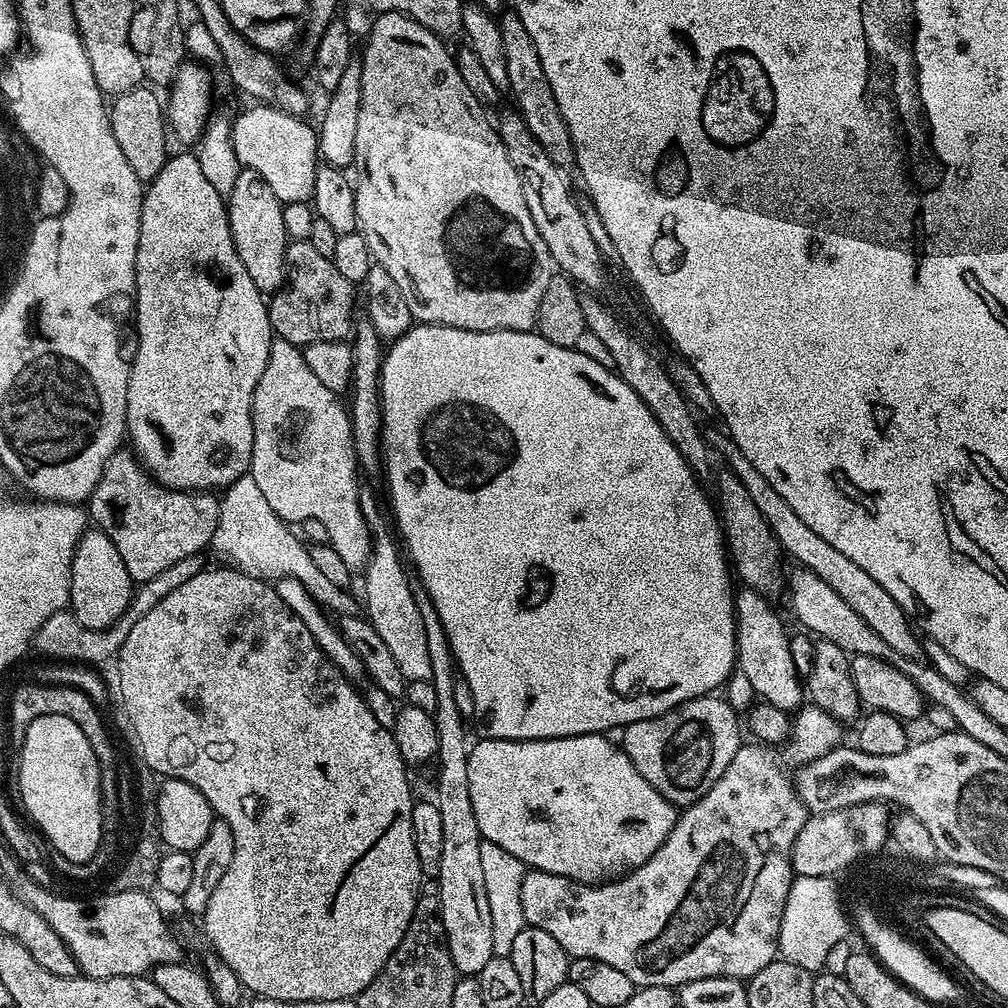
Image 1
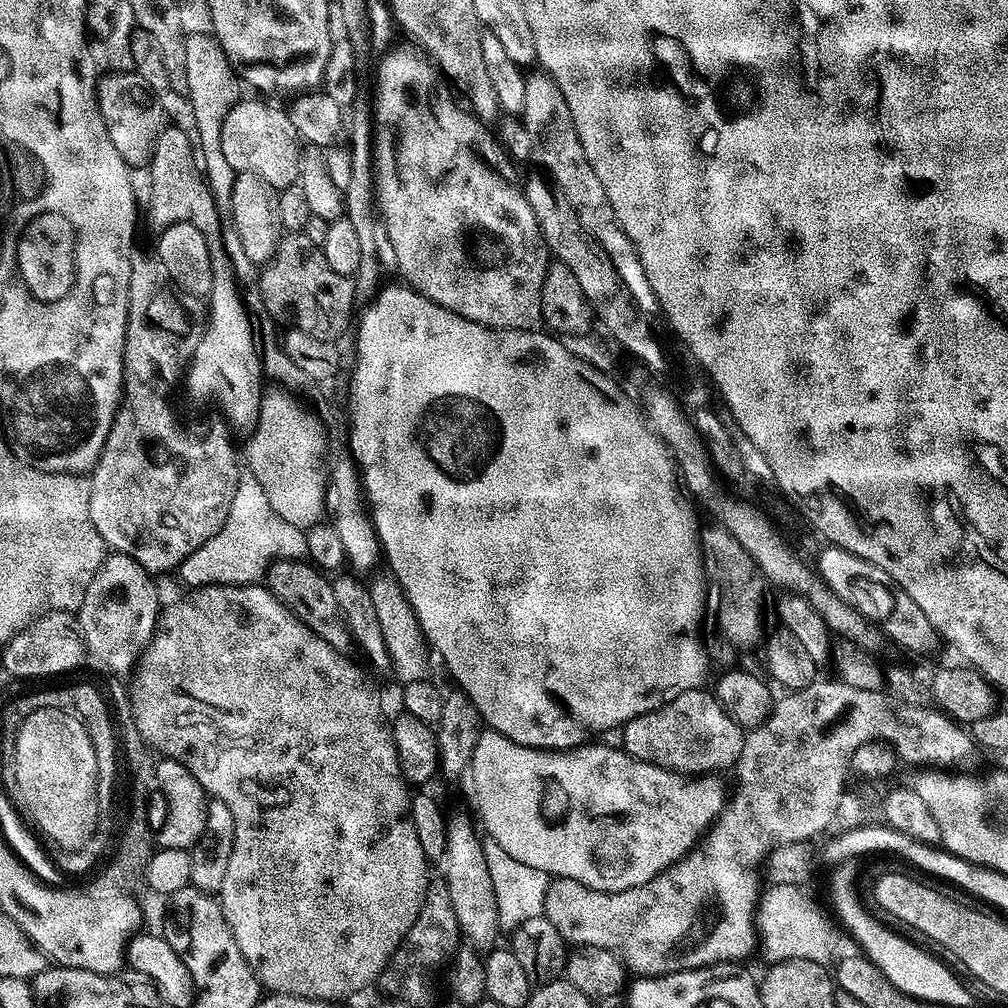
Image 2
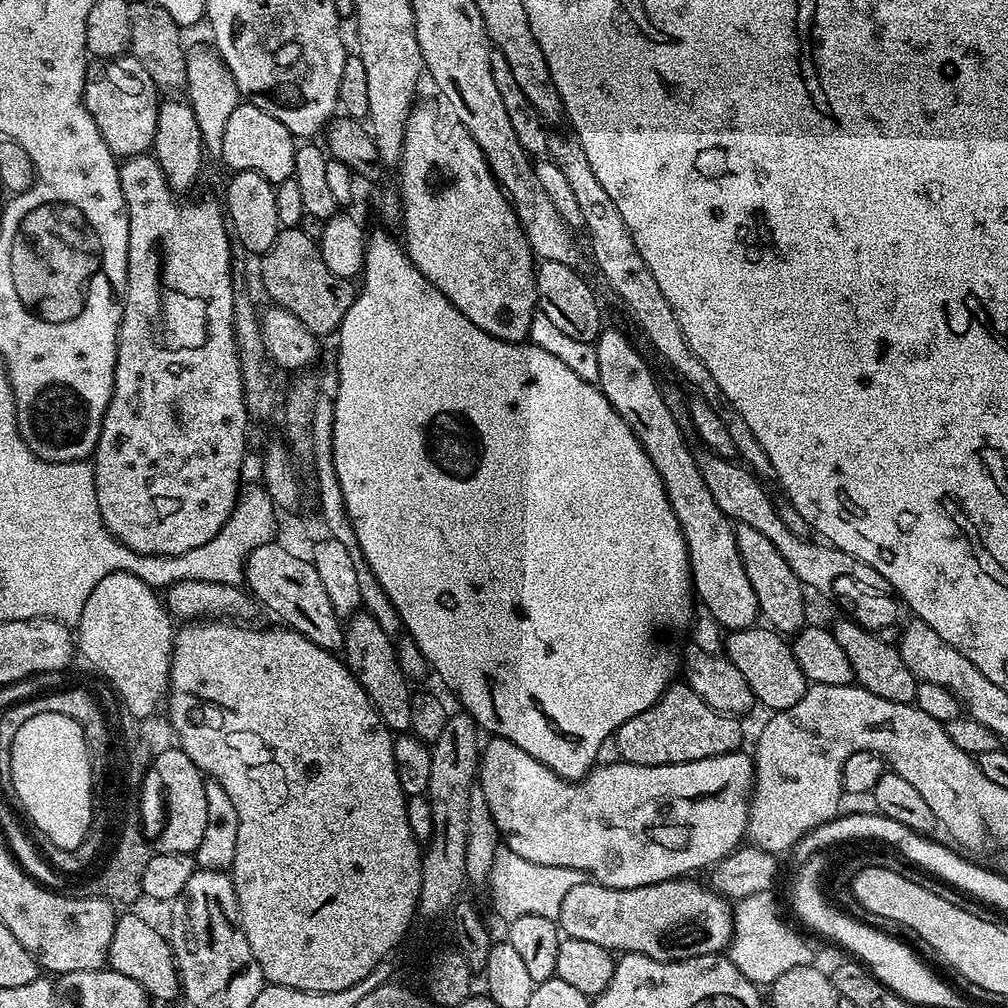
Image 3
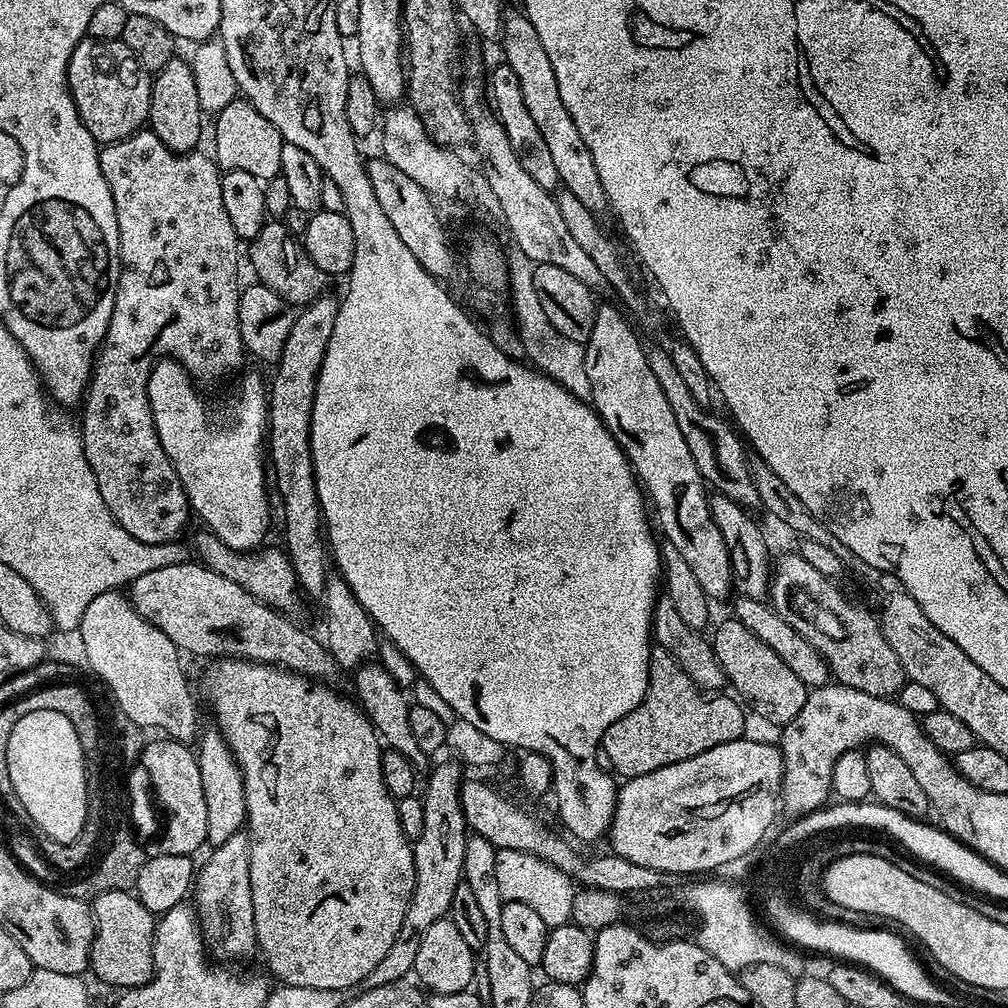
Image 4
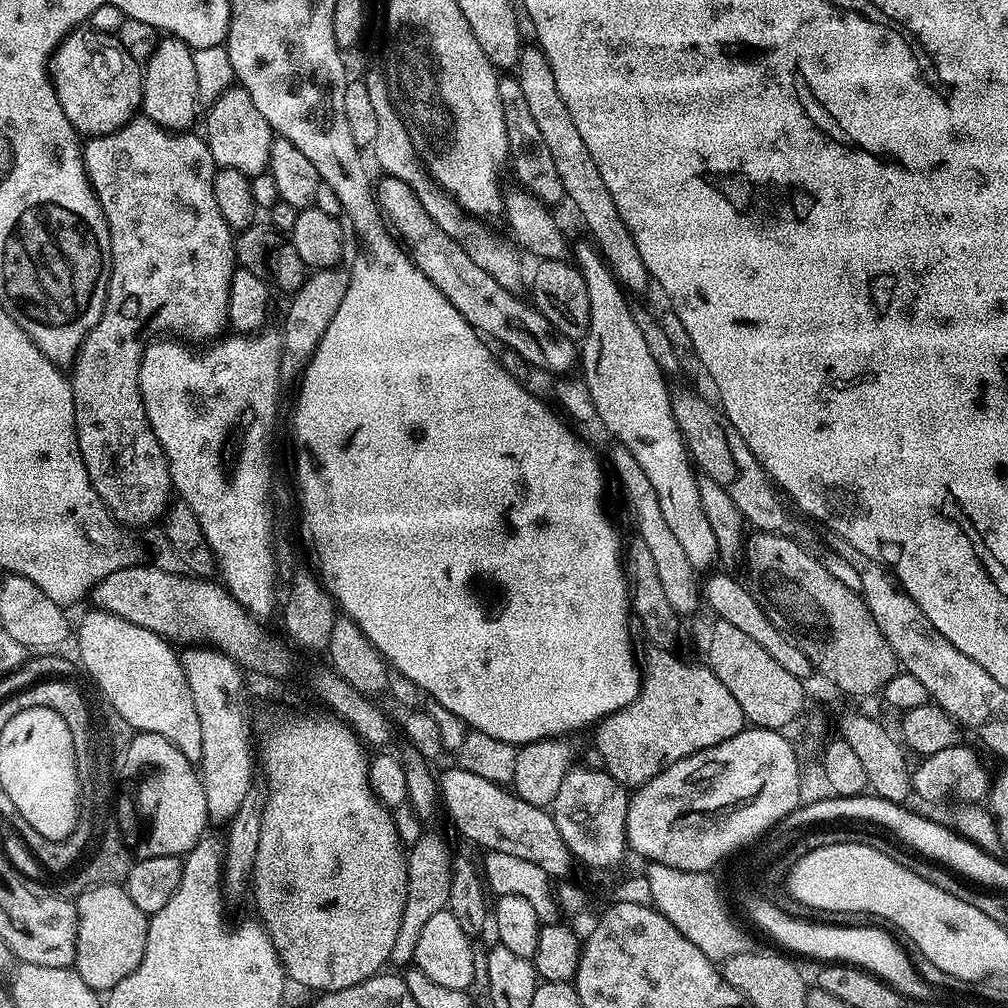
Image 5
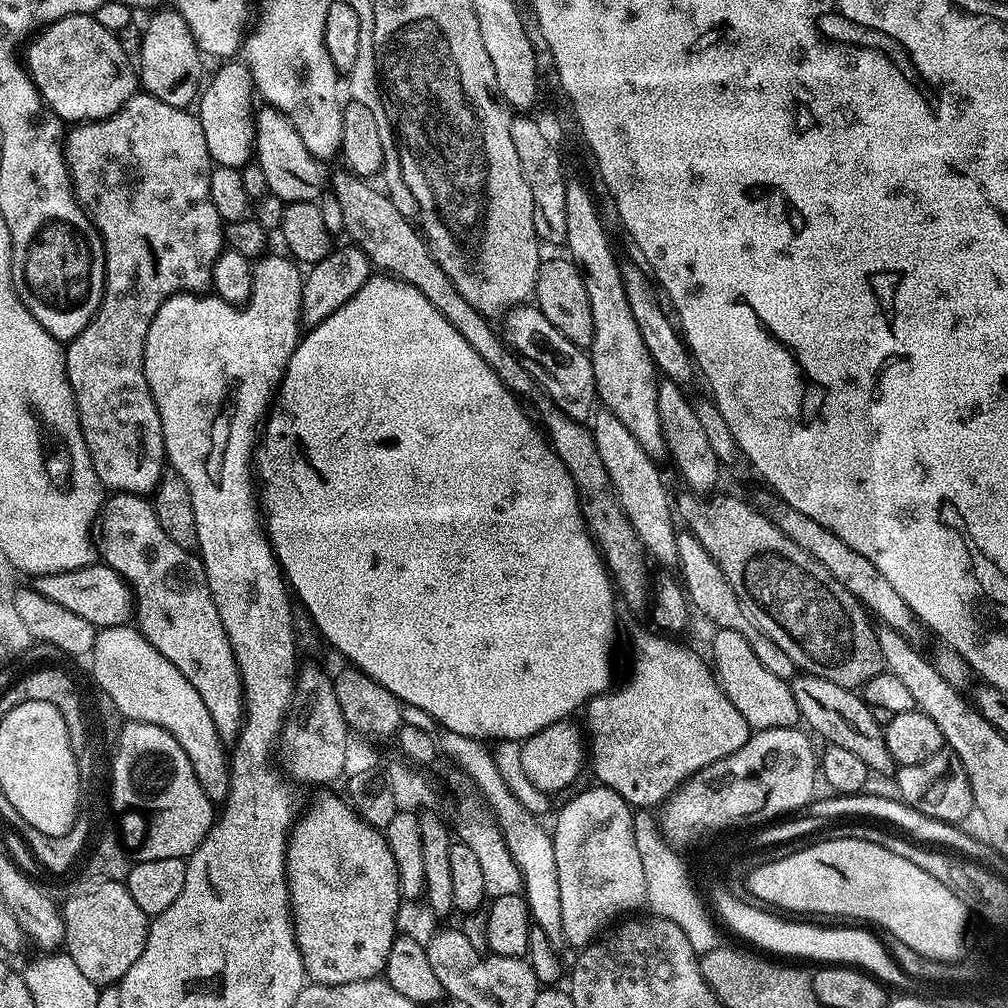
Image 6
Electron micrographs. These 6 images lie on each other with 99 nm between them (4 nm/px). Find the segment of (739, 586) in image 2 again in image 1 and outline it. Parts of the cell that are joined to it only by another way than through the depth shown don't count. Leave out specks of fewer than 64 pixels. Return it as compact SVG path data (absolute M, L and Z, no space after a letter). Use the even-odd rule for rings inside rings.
M741 587L734 596L734 607L736 609L736 663L738 672L748 679L748 684L757 692L759 699L765 704L778 706L778 710L792 714L805 703L806 688L802 683L800 671L794 666L794 658L790 654L790 632L784 629L780 616L771 608L773 606L769 599L762 593L752 588Z

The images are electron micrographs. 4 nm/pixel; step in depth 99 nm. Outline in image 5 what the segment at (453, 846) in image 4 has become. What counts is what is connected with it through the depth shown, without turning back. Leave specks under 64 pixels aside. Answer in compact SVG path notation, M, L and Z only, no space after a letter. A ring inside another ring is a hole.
M421 835L420 840L411 845L408 857L408 877L406 878L406 906L402 910L402 926L398 926L398 938L394 938L394 950L392 951L391 963L404 964L408 966L413 963L418 946L418 934L422 934L422 929L426 927L434 914L447 909L450 898L450 878L452 877L453 853L448 853L448 848L436 836Z

